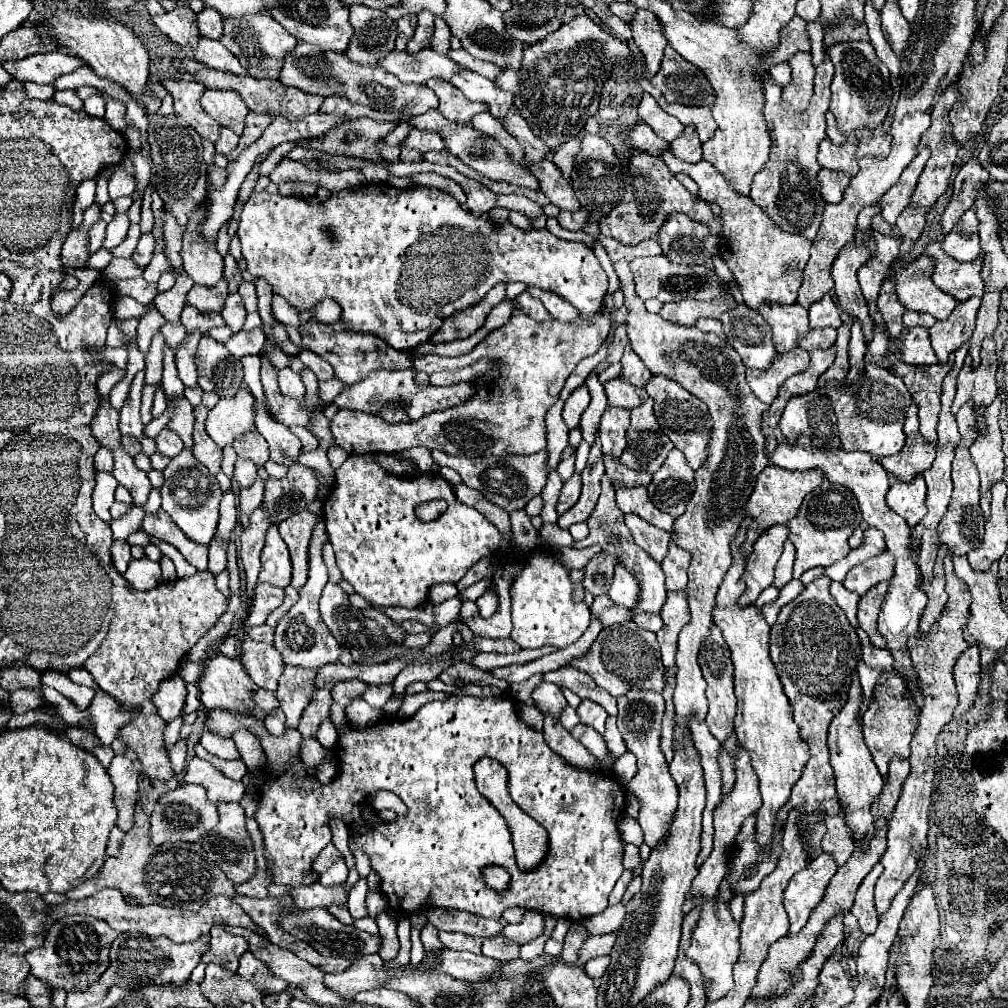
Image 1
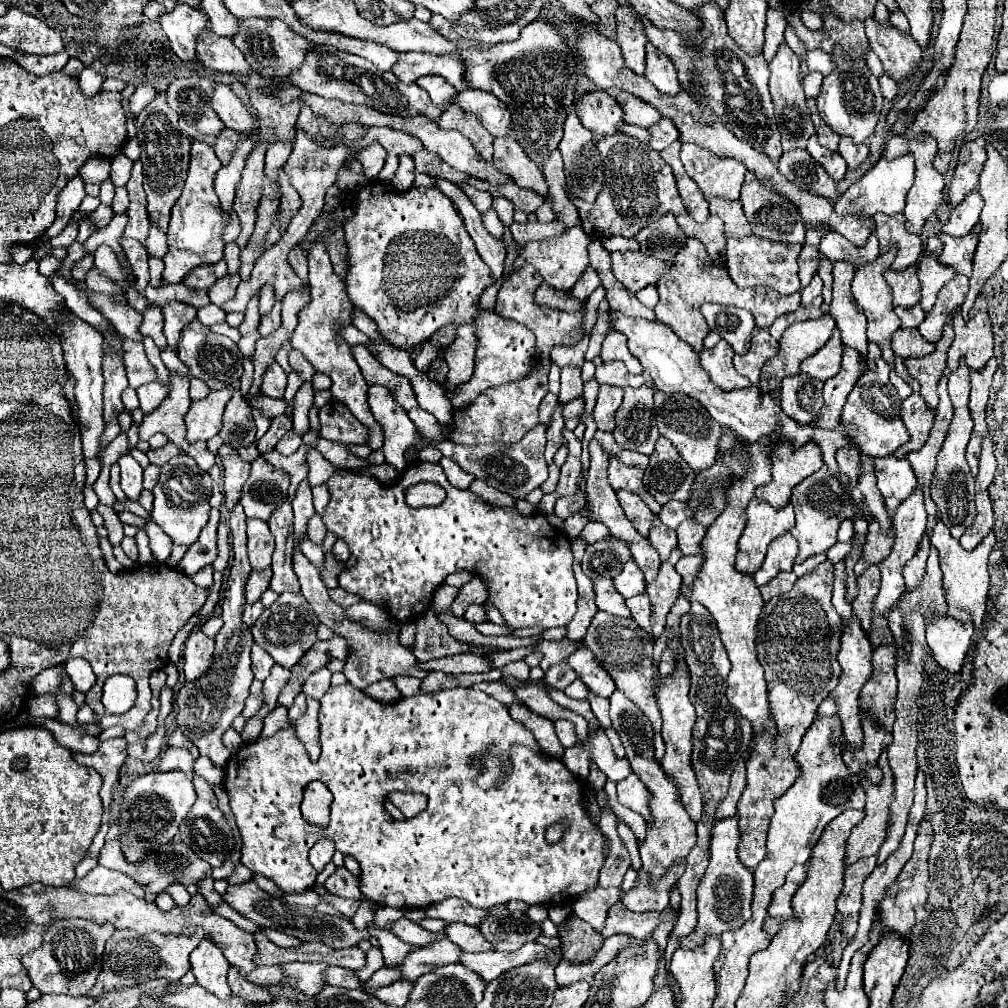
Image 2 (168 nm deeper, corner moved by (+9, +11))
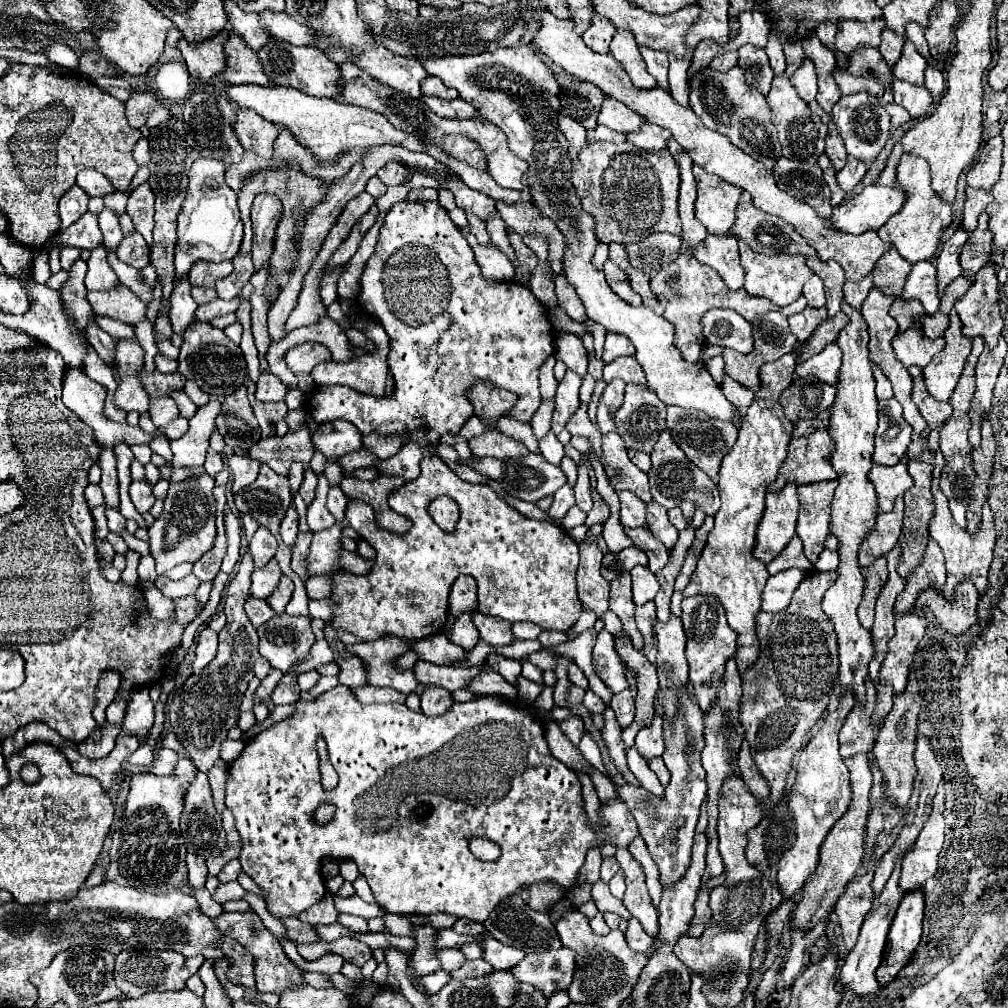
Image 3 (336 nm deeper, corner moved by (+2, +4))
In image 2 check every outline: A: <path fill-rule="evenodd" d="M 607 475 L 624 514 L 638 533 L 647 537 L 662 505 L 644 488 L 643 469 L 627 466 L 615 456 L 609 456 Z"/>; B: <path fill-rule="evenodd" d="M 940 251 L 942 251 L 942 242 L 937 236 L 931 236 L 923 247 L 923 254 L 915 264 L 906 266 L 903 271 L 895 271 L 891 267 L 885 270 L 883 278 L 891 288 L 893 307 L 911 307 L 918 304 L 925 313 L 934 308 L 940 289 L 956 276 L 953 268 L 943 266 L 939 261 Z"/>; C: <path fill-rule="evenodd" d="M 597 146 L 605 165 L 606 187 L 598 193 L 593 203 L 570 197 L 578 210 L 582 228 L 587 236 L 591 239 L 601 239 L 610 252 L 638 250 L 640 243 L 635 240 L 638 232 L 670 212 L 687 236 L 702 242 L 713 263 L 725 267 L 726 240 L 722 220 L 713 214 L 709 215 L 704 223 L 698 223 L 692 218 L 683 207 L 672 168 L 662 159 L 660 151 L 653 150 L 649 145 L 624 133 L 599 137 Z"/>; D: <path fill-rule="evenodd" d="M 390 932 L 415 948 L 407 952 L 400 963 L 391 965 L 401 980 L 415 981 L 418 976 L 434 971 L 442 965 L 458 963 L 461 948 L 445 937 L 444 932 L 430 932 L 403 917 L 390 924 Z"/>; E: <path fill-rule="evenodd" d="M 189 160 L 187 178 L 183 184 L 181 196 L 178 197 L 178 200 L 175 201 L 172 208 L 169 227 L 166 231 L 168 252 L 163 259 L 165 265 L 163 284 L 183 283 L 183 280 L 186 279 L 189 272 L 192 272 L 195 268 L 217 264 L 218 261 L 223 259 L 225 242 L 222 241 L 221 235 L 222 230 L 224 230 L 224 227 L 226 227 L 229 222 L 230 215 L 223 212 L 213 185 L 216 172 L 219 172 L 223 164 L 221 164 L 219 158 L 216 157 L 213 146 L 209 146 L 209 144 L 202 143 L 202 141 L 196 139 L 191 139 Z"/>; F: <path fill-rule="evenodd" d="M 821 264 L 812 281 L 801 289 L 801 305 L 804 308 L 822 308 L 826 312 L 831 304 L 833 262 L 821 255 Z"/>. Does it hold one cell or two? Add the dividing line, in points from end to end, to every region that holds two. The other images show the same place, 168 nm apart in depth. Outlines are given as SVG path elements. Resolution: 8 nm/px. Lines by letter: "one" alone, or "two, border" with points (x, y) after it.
A: two, border (616, 491), (618, 489), (626, 489), (633, 492), (656, 515)
B: two, border (915, 264), (918, 280), (917, 303)
C: two, border (634, 238), (610, 235), (601, 239)
D: two, border (444, 937), (435, 938), (430, 943), (420, 944), (415, 947)
E: one
F: two, border (817, 272), (822, 283), (822, 306)

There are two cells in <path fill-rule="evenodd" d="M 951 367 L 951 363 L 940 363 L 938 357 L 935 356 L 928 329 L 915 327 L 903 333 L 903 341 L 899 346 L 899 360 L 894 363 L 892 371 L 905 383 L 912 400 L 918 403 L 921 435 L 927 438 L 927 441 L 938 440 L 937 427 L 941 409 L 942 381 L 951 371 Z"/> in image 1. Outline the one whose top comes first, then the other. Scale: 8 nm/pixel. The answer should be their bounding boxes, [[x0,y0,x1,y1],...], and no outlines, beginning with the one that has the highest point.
[[899,327,940,366],[892,359,951,441]]

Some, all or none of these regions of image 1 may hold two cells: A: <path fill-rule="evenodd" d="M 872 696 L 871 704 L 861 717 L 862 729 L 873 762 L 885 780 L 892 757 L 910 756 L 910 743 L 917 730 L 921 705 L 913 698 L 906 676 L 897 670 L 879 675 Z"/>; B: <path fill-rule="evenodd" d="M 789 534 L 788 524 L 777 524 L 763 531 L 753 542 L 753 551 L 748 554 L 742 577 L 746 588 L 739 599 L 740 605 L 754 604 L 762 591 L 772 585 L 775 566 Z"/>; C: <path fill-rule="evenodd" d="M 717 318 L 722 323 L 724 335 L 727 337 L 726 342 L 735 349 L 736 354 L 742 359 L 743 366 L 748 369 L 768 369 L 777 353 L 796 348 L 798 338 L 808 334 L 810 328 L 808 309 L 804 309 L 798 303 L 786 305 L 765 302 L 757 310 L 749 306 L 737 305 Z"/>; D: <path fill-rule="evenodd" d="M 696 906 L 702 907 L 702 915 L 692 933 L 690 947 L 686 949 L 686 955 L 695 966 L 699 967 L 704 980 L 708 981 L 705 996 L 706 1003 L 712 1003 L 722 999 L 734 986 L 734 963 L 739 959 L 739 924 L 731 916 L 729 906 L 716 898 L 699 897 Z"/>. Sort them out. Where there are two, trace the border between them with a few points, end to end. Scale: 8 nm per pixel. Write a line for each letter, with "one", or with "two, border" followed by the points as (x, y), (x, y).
A: one
B: one
C: two, border (756, 312), (763, 317), (770, 327), (772, 344), (778, 352)
D: one

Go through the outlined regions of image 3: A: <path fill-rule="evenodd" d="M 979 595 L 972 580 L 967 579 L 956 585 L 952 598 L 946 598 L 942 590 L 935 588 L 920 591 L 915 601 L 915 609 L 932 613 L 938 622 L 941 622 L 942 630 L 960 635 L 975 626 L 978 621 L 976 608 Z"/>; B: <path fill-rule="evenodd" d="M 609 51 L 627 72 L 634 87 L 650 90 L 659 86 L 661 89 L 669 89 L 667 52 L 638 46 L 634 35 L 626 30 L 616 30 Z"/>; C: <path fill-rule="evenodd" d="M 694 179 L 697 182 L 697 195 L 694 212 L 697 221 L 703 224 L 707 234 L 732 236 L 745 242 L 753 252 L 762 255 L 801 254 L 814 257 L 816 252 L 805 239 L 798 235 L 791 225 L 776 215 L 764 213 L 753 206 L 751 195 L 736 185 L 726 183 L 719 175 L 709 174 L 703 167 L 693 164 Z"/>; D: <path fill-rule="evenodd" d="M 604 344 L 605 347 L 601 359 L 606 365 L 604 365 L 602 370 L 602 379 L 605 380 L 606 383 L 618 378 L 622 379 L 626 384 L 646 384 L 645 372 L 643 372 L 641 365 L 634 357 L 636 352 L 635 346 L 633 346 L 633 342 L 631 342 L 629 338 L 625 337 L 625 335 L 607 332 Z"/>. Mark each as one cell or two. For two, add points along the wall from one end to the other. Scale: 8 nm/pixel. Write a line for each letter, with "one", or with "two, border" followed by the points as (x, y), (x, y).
A: one
B: two, border (638, 46), (638, 52), (645, 69), (658, 85)
C: two, border (742, 190), (734, 209), (735, 218), (728, 229), (728, 233)
D: two, border (633, 356), (621, 355), (606, 364)

